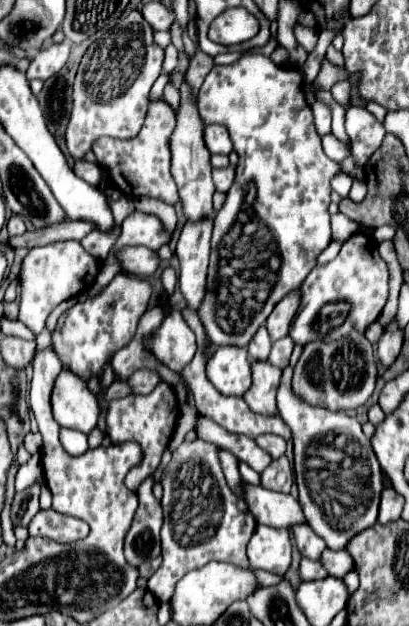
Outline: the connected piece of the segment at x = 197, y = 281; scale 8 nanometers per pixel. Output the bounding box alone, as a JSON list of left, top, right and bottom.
[177,218,213,310]

